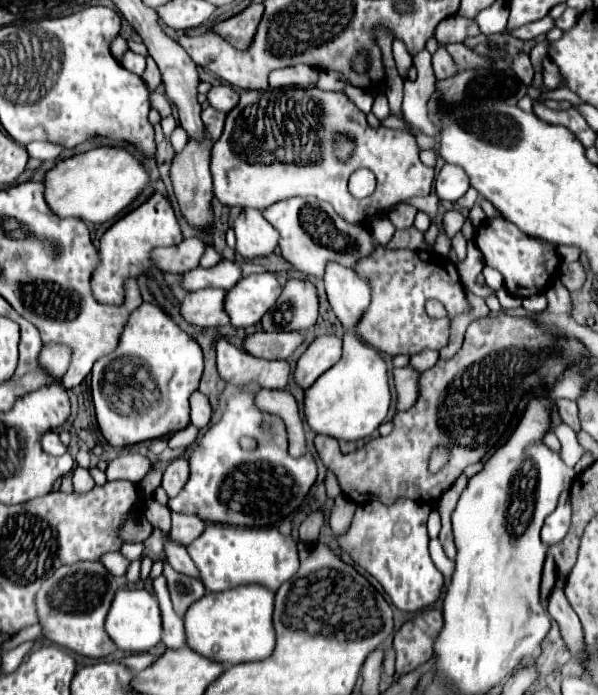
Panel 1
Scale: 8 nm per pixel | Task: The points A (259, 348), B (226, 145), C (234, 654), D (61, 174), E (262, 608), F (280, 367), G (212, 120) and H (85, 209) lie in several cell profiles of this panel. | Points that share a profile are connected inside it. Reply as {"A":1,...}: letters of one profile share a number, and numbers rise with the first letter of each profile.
{"A":1,"B":2,"C":3,"D":4,"E":3,"F":5,"G":6,"H":4}

